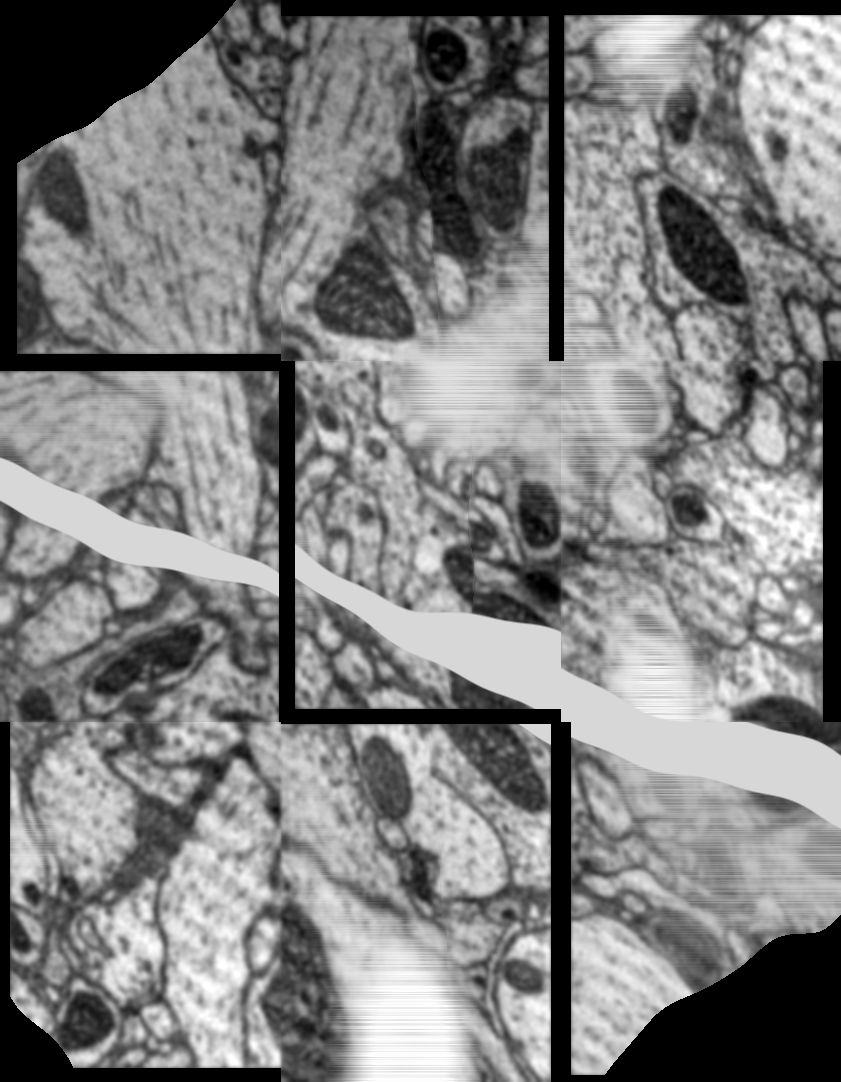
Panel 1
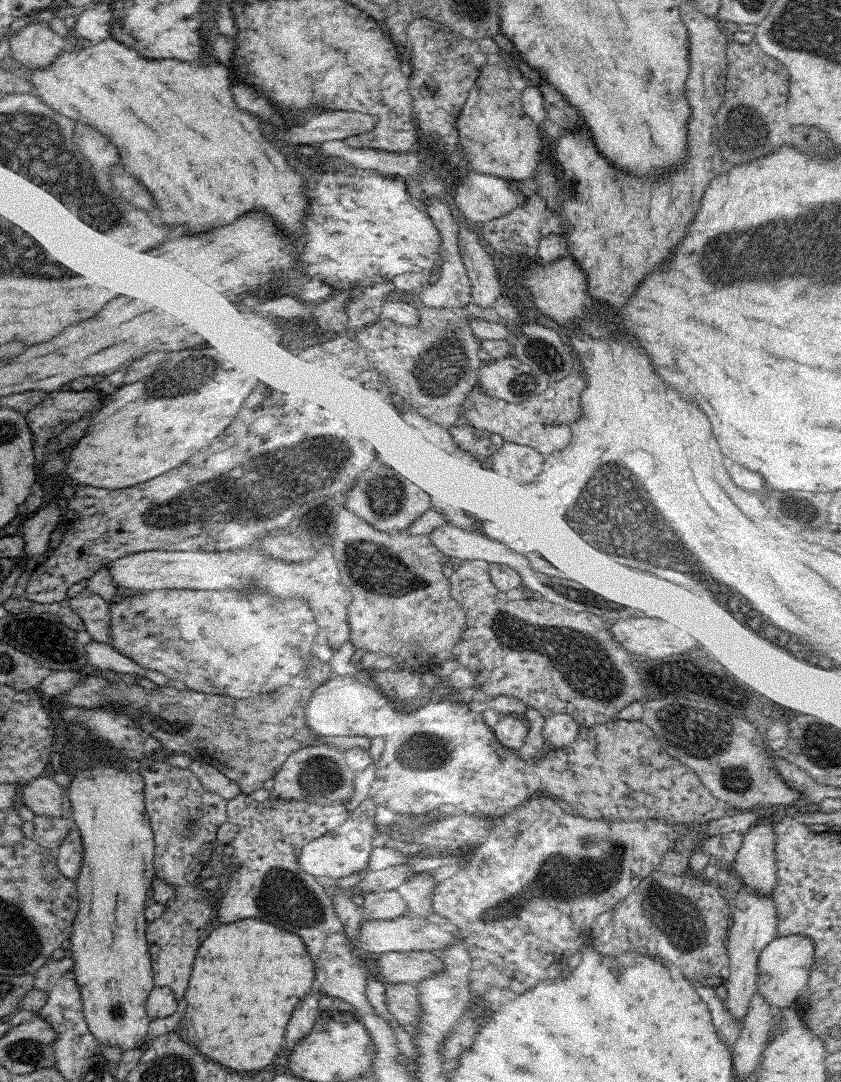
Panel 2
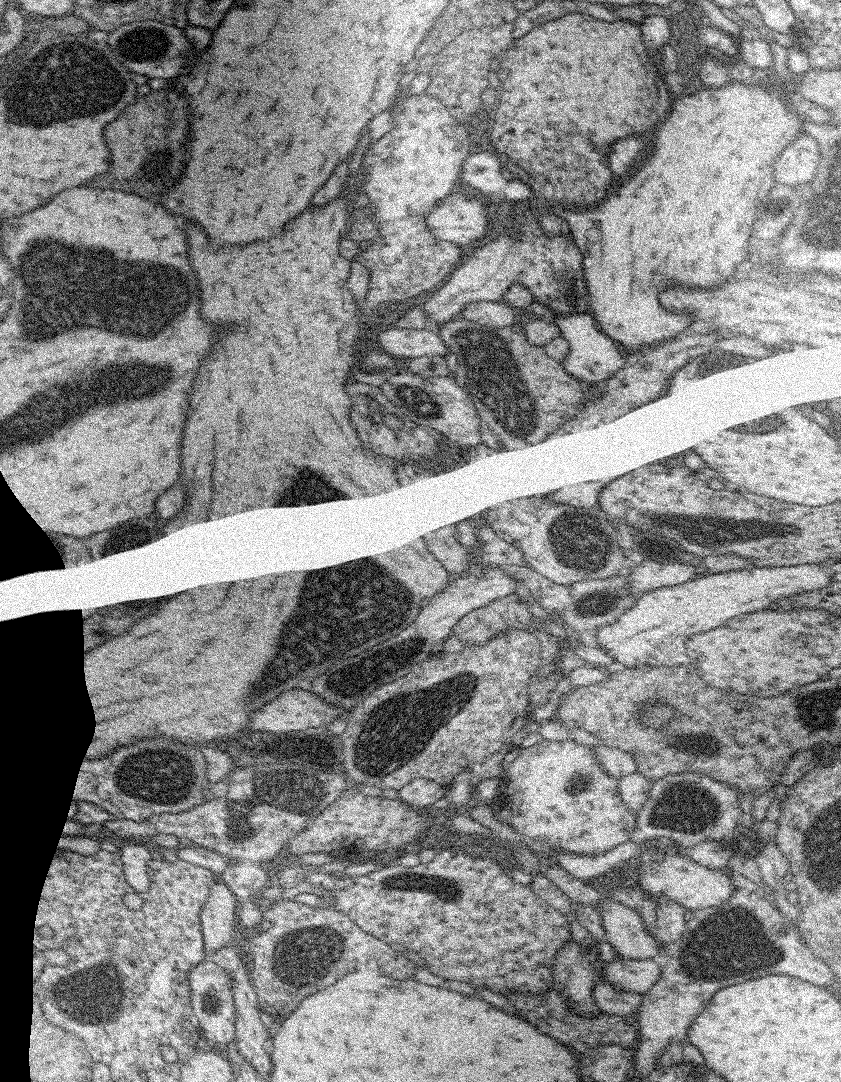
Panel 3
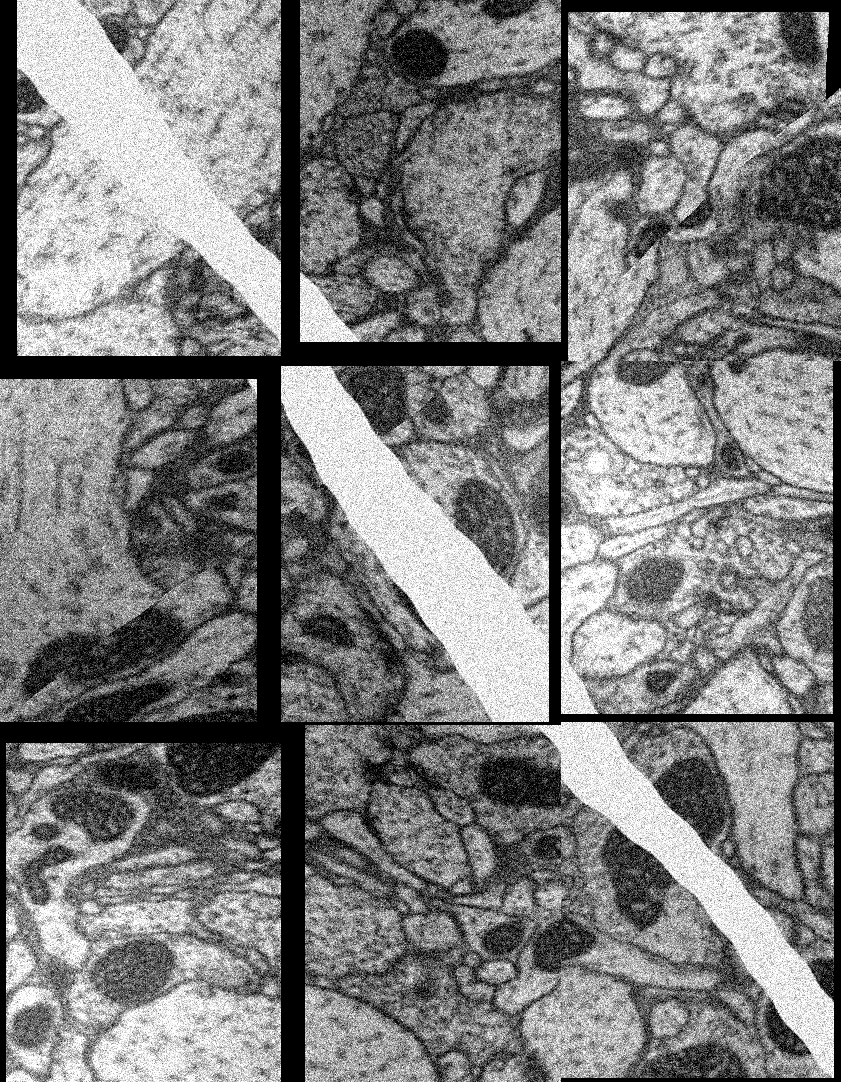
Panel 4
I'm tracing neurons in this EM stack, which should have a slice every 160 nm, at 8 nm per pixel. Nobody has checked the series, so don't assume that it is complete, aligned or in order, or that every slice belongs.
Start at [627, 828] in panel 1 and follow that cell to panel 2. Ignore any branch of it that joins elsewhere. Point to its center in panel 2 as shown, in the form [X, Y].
[153, 570]

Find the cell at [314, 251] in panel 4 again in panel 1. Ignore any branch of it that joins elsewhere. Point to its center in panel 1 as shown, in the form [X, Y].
[71, 622]

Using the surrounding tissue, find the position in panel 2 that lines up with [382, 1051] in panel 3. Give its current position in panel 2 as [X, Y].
[621, 1022]

